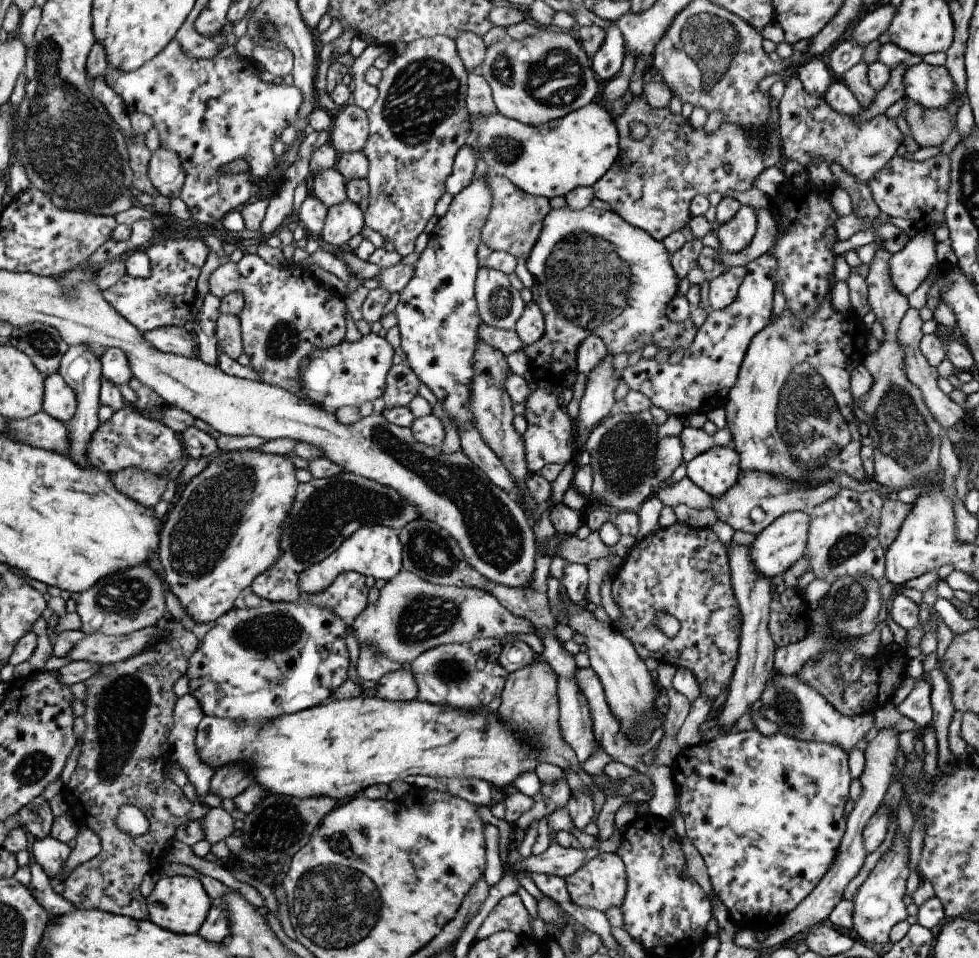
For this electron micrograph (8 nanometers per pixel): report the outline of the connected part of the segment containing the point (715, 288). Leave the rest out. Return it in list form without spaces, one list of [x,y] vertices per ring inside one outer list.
[[[731,267],[726,273],[711,280],[707,292],[710,309],[726,308],[737,297],[746,274],[748,271],[745,267]]]

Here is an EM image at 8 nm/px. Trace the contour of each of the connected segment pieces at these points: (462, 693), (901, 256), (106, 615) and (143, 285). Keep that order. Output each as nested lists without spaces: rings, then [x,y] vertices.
[[[474,639],[428,649],[411,662],[419,688],[417,699],[433,705],[450,705],[453,709],[486,708],[493,698],[501,696],[509,675],[499,663],[502,649],[499,639]]]
[[[920,227],[906,246],[890,257],[890,276],[902,294],[912,294],[938,264],[936,243],[934,233]]]
[[[149,565],[132,567],[101,578],[92,588],[81,592],[77,600],[77,613],[81,631],[86,635],[100,633],[119,637],[164,621],[166,598],[161,578]]]
[[[157,238],[144,249],[150,261],[150,274],[146,278],[123,274],[120,280],[103,291],[108,304],[141,333],[158,327],[188,328],[192,307],[196,302],[196,282],[204,266],[208,246],[202,238]]]

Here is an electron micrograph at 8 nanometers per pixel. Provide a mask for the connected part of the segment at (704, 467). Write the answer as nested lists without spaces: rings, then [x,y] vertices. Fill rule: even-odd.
[[[717,446],[687,462],[687,477],[711,497],[719,497],[735,484],[739,462],[734,448]]]

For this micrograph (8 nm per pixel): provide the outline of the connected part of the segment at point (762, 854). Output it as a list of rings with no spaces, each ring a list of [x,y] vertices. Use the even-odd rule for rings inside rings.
[[[757,730],[751,731],[741,731],[739,733],[728,733],[722,736],[716,736],[711,741],[702,741],[696,746],[691,746],[690,748],[682,749],[674,759],[674,762],[671,762],[669,766],[672,771],[673,781],[676,792],[680,794],[680,812],[682,812],[685,820],[686,827],[686,836],[691,840],[692,844],[696,847],[696,850],[701,854],[706,866],[708,868],[709,877],[711,879],[711,884],[713,886],[713,892],[716,892],[718,897],[726,905],[728,909],[729,919],[733,922],[734,926],[738,929],[744,930],[754,930],[754,932],[770,932],[772,929],[777,927],[780,922],[784,920],[787,914],[790,914],[815,888],[820,884],[822,877],[828,872],[829,867],[831,867],[836,860],[837,854],[839,853],[839,846],[841,840],[843,839],[845,830],[847,829],[847,818],[848,814],[846,810],[846,802],[849,800],[849,786],[852,778],[848,770],[848,753],[839,746],[819,743],[816,741],[799,741],[795,738],[785,735],[782,731],[772,735],[772,736],[763,736]]]

